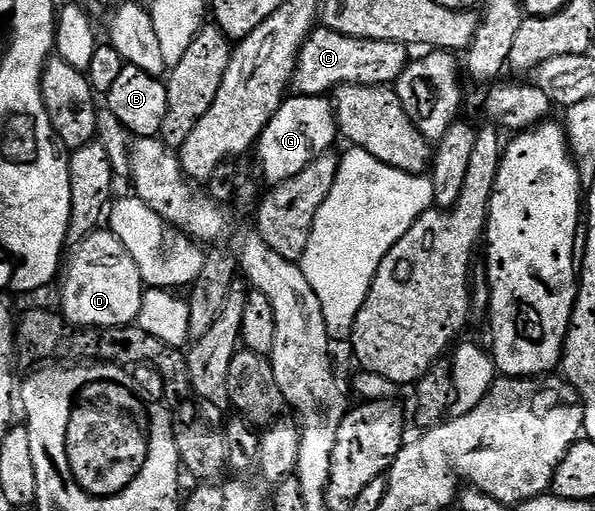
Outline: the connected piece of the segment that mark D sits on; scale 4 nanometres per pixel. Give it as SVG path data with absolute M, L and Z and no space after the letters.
M109 231L92 233L73 249L76 250L72 258L70 253L62 273L64 286L60 289L59 308L63 317L82 329L113 329L133 324L142 307L146 286L130 251Z

